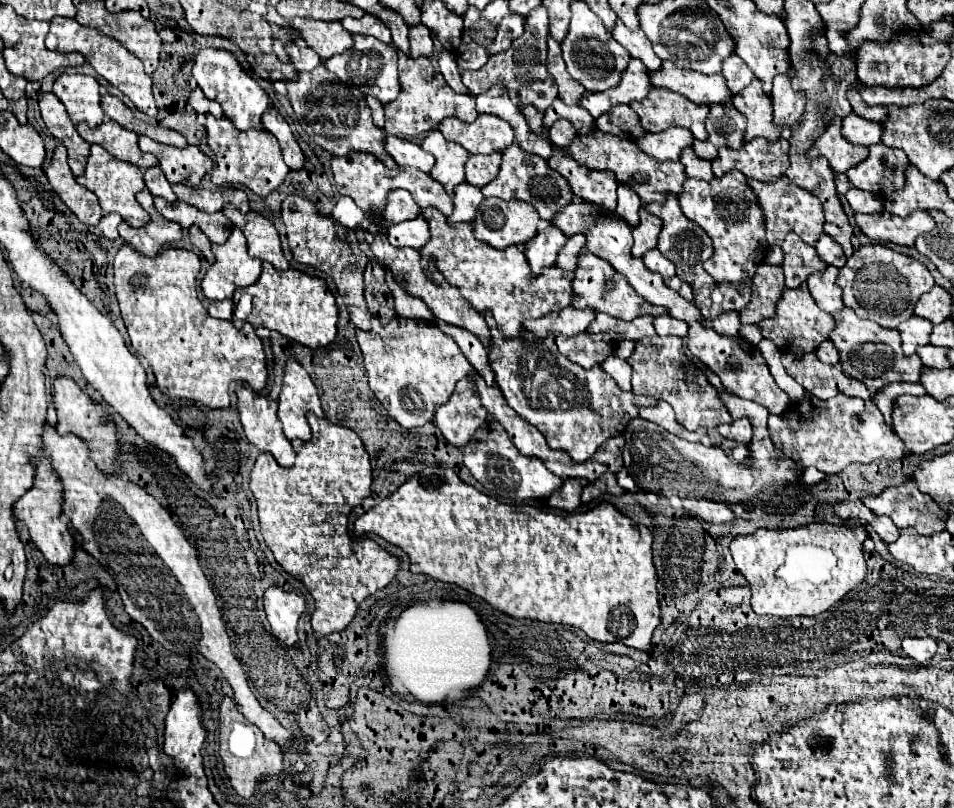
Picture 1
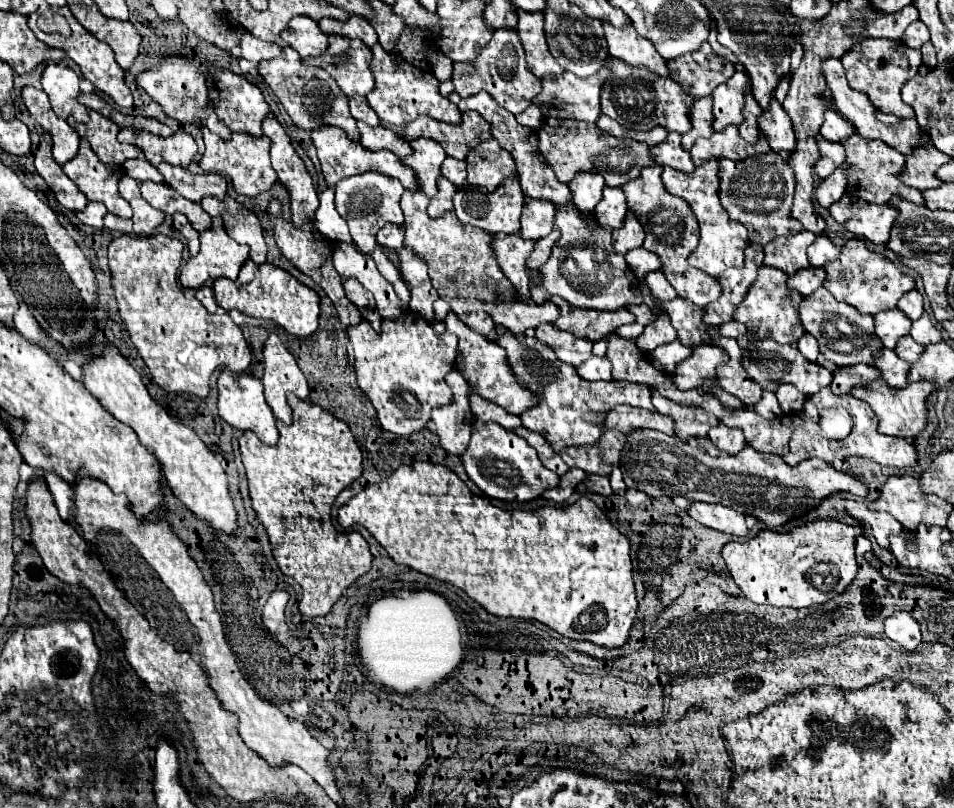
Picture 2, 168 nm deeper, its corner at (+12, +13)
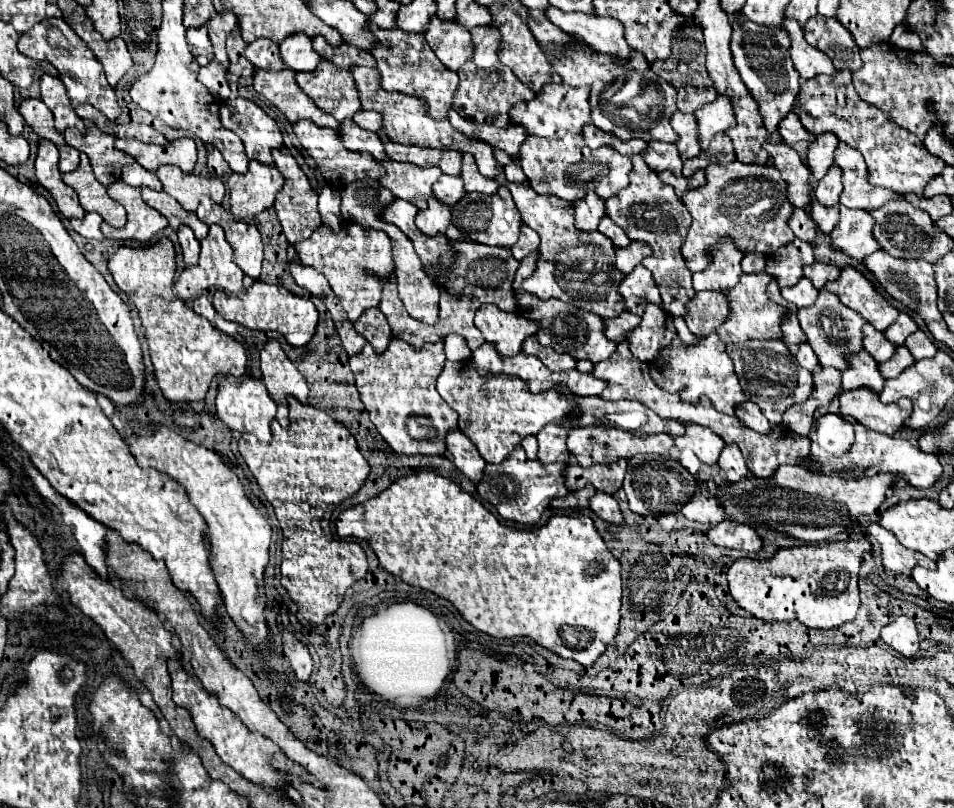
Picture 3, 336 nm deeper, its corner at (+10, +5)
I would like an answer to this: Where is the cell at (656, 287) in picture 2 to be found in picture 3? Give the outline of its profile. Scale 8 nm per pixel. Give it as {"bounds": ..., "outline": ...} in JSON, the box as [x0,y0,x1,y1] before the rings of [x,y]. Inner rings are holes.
{"bounds":[625,306,677,362],"outline":[[[647,306],[641,326],[625,334],[625,340],[629,342],[629,350],[635,358],[641,362],[651,362],[661,348],[669,346],[675,334],[677,330],[673,326],[673,318],[659,306]]]}

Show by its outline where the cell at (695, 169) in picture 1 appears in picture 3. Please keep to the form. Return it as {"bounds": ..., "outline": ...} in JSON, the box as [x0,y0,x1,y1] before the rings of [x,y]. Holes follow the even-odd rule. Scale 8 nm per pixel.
{"bounds":[641,142,681,176],"outline":[[[651,142],[649,144],[649,158],[647,158],[647,148],[645,148],[645,154],[641,154],[641,156],[653,172],[669,170],[675,176],[681,176],[681,158],[679,158],[675,144]]]}

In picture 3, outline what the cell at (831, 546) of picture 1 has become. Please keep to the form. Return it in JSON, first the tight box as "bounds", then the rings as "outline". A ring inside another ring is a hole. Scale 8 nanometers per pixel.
{"bounds":[727,540,865,628],"outline":[[[847,540],[847,542],[825,542],[825,544],[805,544],[795,548],[783,548],[777,550],[771,560],[751,560],[751,558],[739,558],[733,562],[733,566],[727,572],[729,578],[729,590],[735,602],[753,614],[755,618],[773,622],[791,622],[799,620],[807,628],[837,628],[845,622],[851,622],[859,610],[859,566],[863,560],[865,546],[859,540]]]}

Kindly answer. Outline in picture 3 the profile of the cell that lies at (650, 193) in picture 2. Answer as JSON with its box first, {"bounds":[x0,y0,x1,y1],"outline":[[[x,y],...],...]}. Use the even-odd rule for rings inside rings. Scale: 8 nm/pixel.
{"bounds":[605,156,695,316],"outline":[[[631,156],[631,162],[633,170],[629,172],[629,186],[619,190],[617,196],[605,200],[607,216],[613,218],[613,222],[621,226],[631,240],[645,242],[653,250],[653,254],[643,260],[643,266],[651,270],[653,280],[661,290],[663,308],[673,316],[685,316],[685,304],[695,296],[689,268],[681,256],[681,244],[685,242],[685,234],[691,226],[691,216],[681,198],[677,198],[673,186],[661,182],[657,172],[649,170],[641,156]]]}

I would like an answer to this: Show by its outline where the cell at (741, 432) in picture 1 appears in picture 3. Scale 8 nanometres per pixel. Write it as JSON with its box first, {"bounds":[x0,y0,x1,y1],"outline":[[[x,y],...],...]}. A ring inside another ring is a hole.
{"bounds":[719,444,749,482],"outline":[[[733,444],[733,446],[725,446],[719,458],[719,468],[725,472],[729,482],[739,482],[741,478],[749,476],[749,470],[745,466],[745,460],[741,456],[741,450]]]}

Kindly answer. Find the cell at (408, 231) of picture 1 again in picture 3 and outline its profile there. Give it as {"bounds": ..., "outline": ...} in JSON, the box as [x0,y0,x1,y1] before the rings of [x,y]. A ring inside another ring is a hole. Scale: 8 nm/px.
{"bounds":[293,222,393,322],"outline":[[[343,222],[339,234],[335,234],[329,226],[321,224],[309,240],[295,242],[293,250],[301,266],[313,266],[329,280],[331,290],[339,298],[351,322],[355,322],[367,308],[379,306],[383,284],[375,284],[375,282],[385,282],[393,274],[389,236],[381,230],[362,230],[362,227],[355,222]]]}

